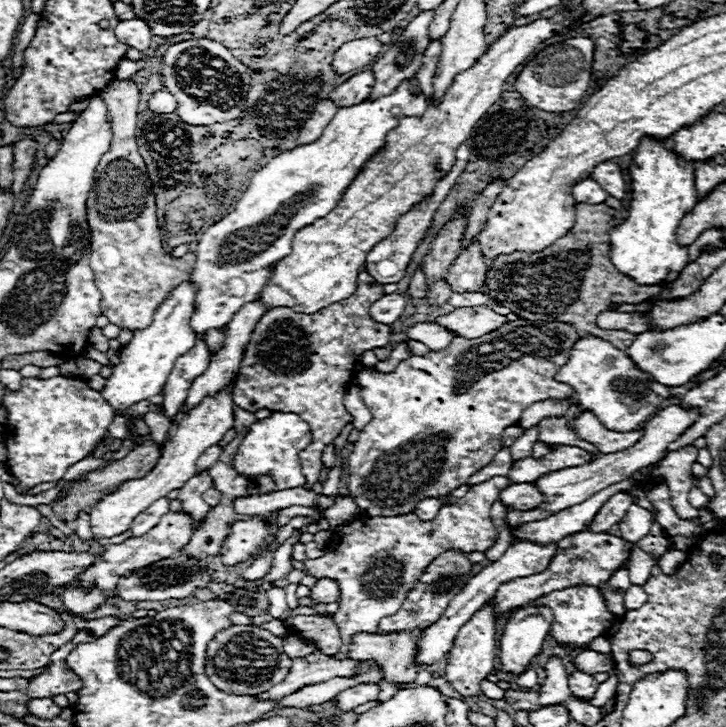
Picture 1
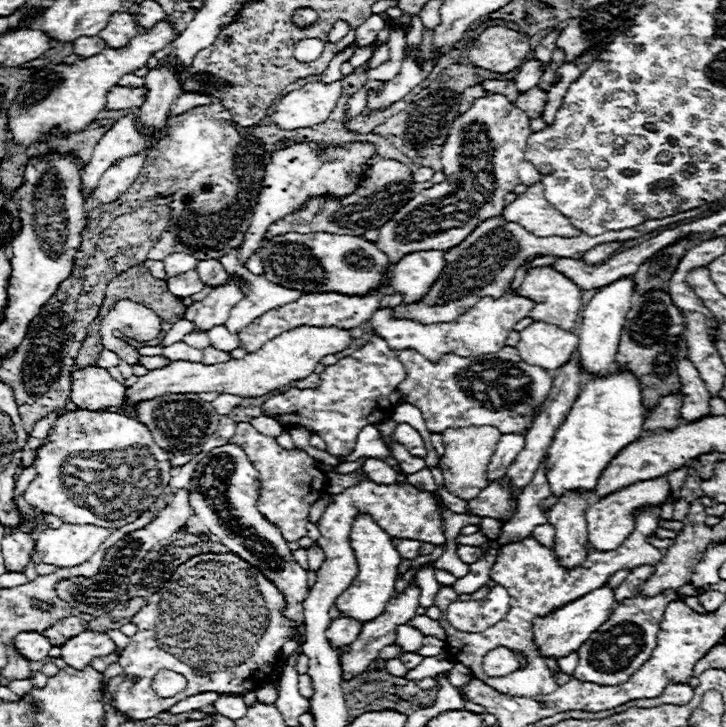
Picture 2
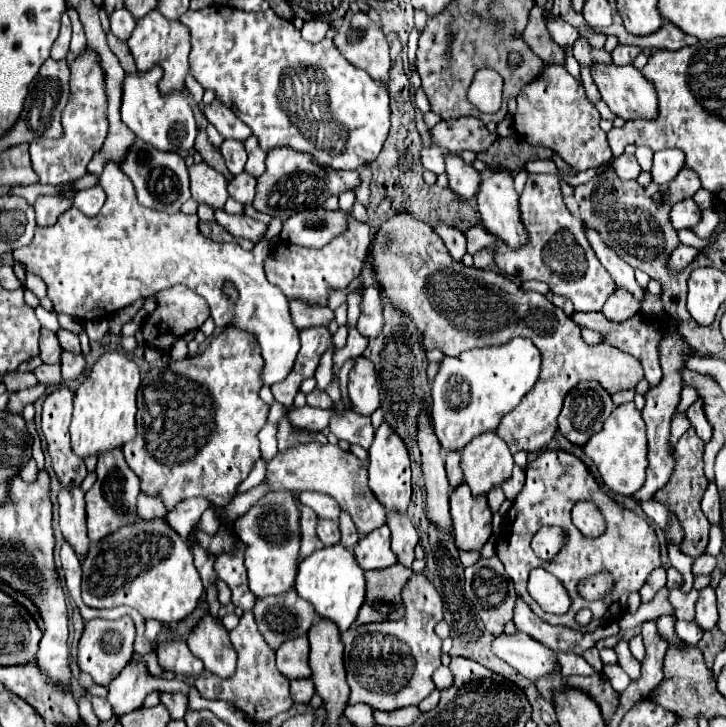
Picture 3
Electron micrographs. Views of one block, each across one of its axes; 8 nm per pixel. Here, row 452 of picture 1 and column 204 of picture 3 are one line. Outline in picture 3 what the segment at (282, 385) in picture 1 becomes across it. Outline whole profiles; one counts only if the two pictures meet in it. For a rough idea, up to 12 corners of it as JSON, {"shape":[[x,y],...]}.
{"shape":[[186,286],[158,294],[144,324],[148,344],[166,350],[210,318]]}

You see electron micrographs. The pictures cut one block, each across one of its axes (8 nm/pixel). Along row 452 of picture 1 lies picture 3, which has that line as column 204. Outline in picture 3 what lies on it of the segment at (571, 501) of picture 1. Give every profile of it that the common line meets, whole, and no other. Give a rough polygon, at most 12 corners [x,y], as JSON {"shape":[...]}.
{"shape":[[208,612],[186,642],[206,670],[234,674],[236,652]]}

